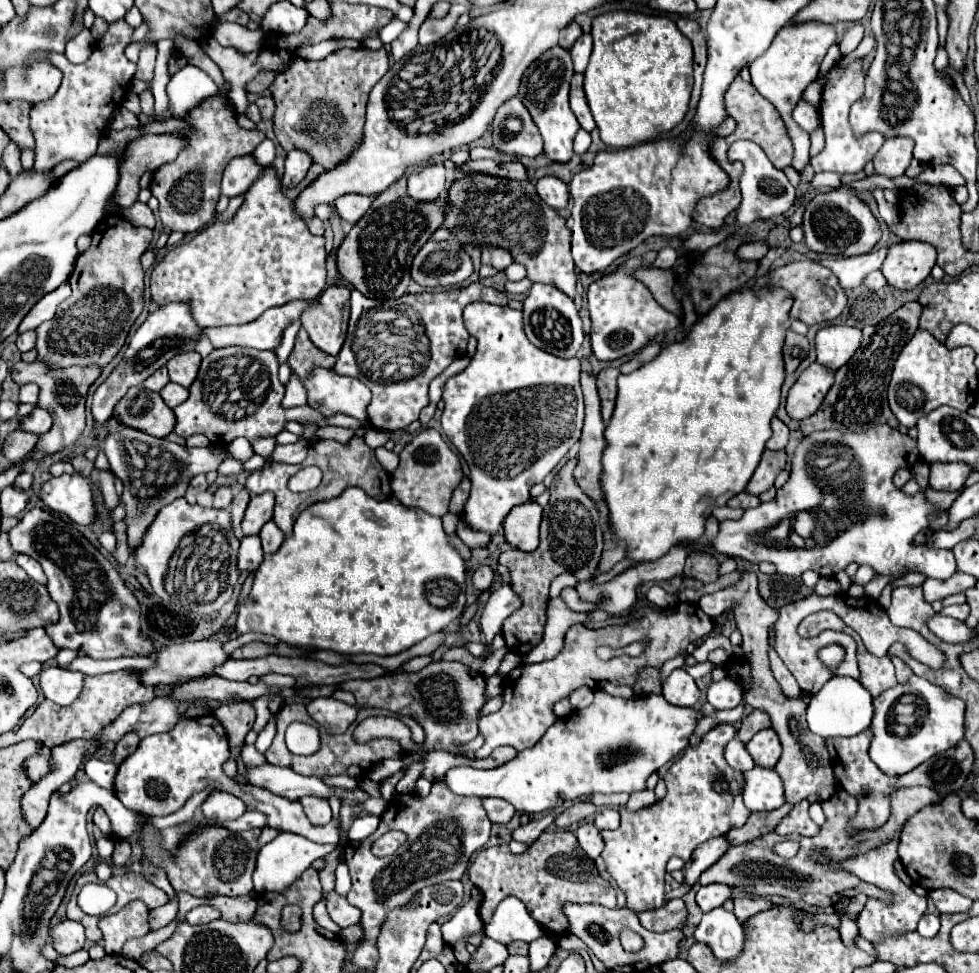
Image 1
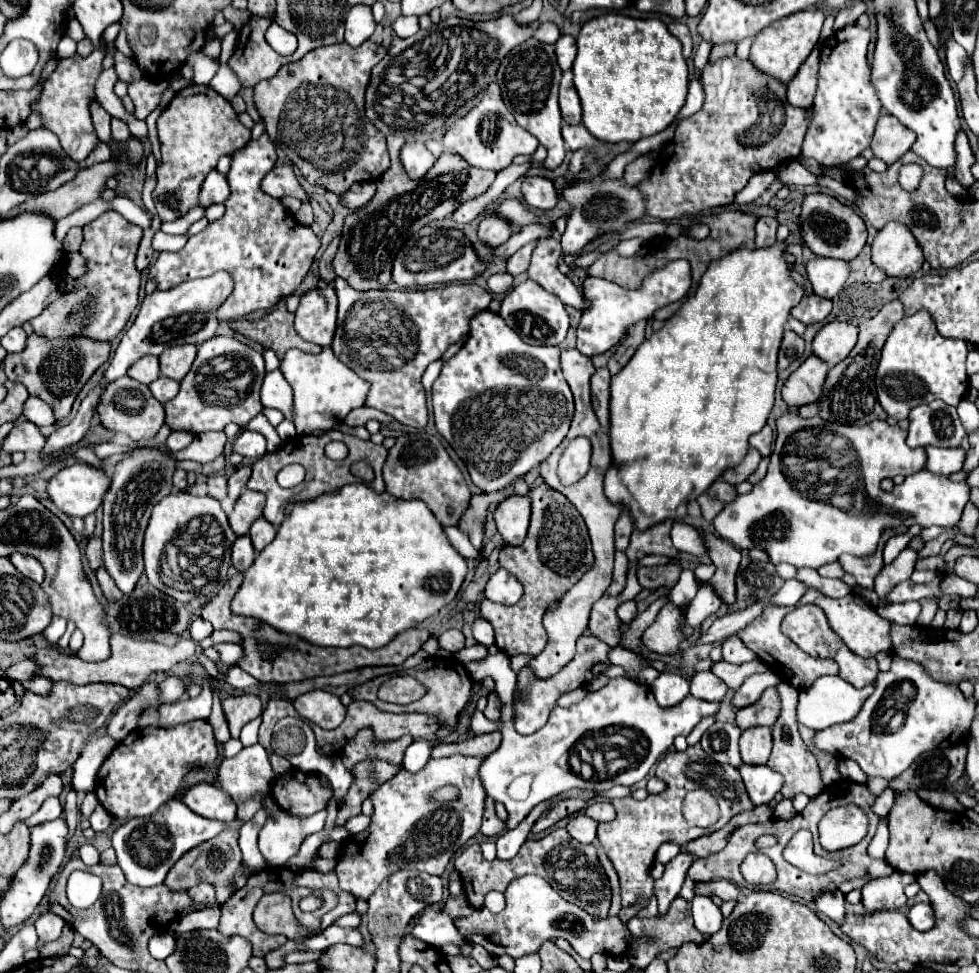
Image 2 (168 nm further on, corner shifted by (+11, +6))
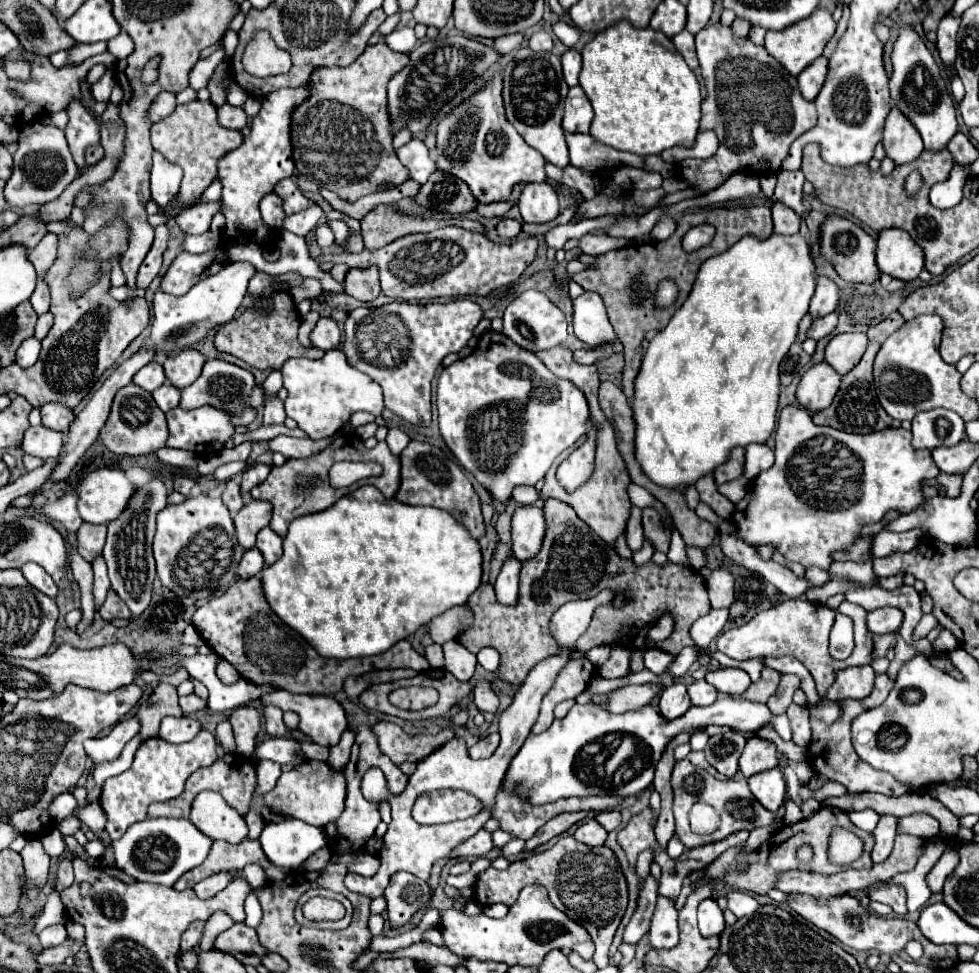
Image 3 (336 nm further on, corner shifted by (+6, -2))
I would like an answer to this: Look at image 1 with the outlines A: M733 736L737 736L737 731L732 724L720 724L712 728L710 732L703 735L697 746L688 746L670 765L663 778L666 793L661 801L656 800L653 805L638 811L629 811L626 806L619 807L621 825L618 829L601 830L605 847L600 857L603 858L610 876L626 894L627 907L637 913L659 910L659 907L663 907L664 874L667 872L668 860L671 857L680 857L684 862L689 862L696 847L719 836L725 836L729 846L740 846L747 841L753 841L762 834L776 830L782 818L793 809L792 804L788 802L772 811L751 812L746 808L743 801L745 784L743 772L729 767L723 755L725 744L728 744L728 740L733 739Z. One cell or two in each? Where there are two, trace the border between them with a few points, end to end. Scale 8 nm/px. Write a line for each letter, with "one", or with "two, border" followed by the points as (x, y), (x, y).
A: two, border (751, 812), (744, 825), (734, 827), (725, 836)

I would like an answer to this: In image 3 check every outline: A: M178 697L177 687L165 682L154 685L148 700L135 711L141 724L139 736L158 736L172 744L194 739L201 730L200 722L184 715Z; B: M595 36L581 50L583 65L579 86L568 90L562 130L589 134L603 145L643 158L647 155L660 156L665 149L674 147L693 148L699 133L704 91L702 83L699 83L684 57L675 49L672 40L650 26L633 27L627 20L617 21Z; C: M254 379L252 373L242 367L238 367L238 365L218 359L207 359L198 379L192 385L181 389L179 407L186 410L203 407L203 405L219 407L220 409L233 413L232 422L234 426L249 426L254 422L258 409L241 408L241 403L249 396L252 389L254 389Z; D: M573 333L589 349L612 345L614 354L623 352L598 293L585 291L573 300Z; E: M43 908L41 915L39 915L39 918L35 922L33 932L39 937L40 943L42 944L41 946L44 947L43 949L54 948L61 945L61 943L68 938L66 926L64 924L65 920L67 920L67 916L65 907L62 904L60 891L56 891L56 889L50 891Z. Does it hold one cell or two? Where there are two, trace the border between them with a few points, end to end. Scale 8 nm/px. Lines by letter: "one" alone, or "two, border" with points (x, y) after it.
A: two, border (184, 716), (167, 715), (159, 723), (158, 735)
B: two, border (579, 85), (592, 107), (593, 117), (588, 129), (589, 133)
C: one
D: one
E: two, border (63, 923), (49, 924), (37, 934)

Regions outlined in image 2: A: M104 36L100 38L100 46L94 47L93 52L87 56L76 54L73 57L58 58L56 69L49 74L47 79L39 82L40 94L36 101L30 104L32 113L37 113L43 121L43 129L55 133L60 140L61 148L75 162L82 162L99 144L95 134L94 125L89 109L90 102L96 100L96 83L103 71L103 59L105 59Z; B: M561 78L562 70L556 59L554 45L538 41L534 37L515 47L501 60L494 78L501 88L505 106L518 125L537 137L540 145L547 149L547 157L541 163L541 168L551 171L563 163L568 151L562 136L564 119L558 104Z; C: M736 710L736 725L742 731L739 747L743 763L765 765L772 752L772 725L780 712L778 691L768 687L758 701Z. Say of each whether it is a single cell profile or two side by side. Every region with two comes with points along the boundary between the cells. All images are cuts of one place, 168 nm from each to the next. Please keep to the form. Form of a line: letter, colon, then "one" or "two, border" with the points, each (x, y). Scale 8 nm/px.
A: one
B: one
C: two, border (771, 728), (765, 725), (758, 725), (751, 726), (742, 731)

